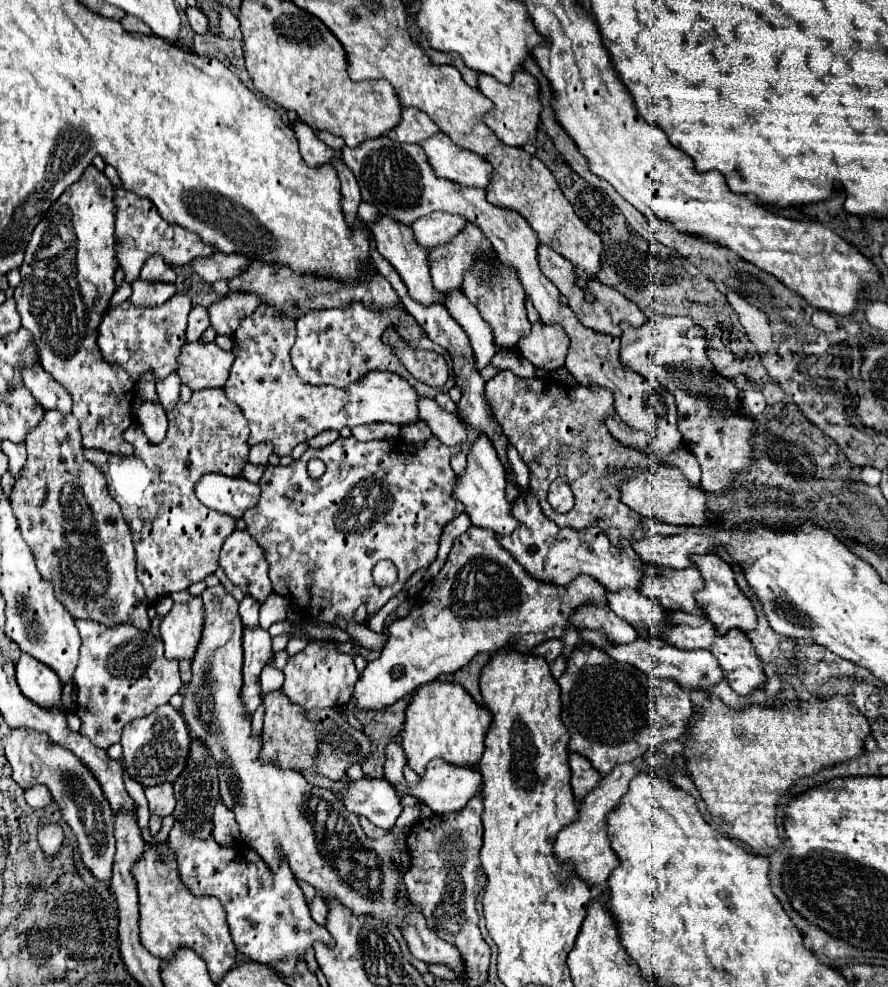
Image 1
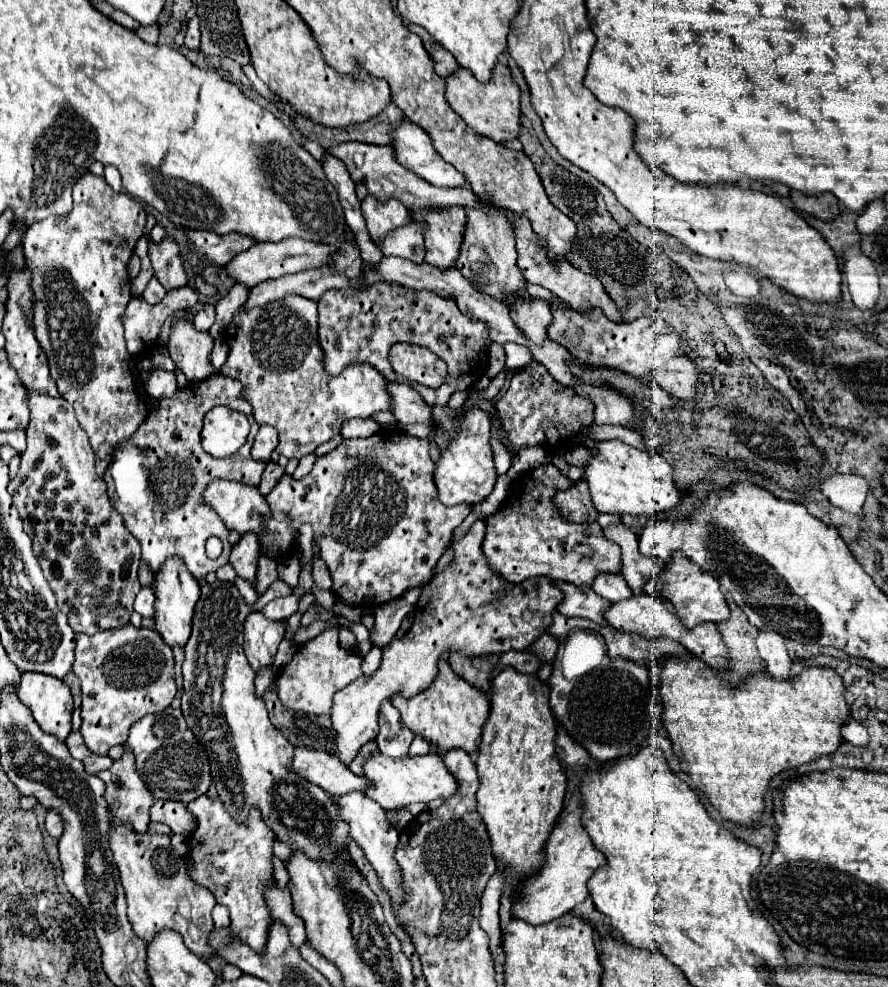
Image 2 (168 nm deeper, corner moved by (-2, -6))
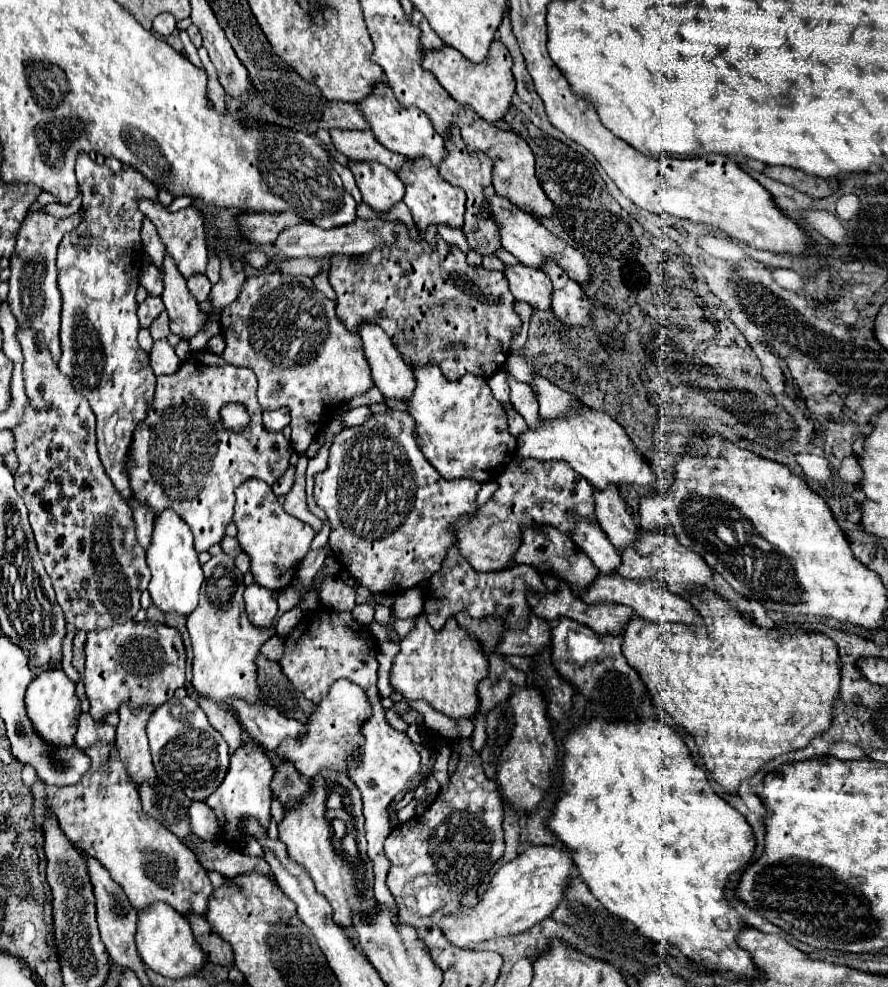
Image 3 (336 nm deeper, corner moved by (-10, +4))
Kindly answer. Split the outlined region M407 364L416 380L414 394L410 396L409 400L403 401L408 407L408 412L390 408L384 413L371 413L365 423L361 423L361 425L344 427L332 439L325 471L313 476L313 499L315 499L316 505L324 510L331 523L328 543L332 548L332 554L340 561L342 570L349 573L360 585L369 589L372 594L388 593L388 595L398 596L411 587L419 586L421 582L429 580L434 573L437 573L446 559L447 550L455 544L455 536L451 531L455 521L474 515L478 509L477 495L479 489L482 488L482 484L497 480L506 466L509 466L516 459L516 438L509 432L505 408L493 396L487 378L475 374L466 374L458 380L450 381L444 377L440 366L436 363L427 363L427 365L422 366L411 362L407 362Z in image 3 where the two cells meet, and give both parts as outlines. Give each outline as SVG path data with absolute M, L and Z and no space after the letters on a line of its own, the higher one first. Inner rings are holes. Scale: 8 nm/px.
M411 362L407 364L416 380L416 388L409 400L403 402L408 407L408 414L415 421L414 431L423 456L446 480L467 478L478 481L478 484L497 480L506 466L516 459L516 438L509 432L505 408L493 396L487 378L466 374L458 380L450 381L444 377L440 366L436 363L427 363L422 366Z
M390 408L384 413L371 413L365 423L344 427L334 435L325 471L313 476L313 499L331 523L328 543L332 554L340 561L342 570L372 594L398 596L429 580L442 568L447 550L455 544L451 531L455 521L472 517L478 509L477 495L482 484L467 478L443 479L423 456L414 424L414 419L406 411Z

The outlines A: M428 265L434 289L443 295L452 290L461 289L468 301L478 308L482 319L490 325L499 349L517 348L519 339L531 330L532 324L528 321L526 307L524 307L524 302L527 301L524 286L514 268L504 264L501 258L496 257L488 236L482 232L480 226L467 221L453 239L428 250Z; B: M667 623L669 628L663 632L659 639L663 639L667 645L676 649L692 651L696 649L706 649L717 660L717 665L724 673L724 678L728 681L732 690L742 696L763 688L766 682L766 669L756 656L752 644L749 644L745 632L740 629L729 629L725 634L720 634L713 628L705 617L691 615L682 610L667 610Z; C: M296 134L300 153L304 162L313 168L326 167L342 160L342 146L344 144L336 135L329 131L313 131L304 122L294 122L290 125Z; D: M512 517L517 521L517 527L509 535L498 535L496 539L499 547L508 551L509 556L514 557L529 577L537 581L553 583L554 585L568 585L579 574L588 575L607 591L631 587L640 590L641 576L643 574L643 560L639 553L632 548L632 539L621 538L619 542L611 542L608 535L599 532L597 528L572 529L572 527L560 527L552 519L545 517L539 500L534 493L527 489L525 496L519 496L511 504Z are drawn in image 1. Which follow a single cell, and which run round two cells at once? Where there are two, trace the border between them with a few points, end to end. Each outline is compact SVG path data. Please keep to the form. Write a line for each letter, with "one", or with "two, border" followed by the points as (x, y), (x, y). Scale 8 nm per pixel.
A: two, border (495, 257), (476, 258), (463, 273), (461, 288)
B: one
C: two, border (316, 132), (326, 144), (340, 150)
D: one

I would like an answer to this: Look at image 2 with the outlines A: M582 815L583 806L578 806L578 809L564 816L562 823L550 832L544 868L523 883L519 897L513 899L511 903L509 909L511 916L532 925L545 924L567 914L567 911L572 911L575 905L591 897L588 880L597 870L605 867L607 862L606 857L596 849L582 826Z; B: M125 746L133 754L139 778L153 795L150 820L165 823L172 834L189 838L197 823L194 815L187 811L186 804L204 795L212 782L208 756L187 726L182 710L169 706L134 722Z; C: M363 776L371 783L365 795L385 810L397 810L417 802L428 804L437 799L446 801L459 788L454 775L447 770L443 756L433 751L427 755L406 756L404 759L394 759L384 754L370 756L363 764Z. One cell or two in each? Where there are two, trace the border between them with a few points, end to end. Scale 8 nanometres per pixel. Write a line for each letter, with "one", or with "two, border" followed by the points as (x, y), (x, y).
A: one
B: two, border (154, 800), (156, 798), (173, 799), (185, 804)
C: one

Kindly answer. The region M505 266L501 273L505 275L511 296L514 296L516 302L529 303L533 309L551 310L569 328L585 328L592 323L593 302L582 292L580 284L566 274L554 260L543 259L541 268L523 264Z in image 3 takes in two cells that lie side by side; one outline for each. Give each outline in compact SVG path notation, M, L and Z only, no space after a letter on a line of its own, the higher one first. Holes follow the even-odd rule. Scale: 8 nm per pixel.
M543 259L541 267L552 285L551 311L569 328L585 328L592 323L593 302L554 260Z
M505 265L505 275L511 296L516 302L530 304L533 309L551 310L552 285L542 268L527 265Z

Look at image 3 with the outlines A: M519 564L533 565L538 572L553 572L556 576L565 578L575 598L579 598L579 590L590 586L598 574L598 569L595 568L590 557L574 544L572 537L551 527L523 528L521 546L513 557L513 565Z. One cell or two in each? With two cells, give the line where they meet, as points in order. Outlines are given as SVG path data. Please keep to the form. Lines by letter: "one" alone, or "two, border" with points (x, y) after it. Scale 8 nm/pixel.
A: one

